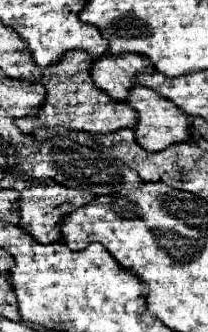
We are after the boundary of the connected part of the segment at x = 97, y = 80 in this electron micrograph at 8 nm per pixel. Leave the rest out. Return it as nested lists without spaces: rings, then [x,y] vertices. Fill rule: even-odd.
[[[125,53],[125,55],[105,55],[93,63],[93,83],[109,93],[115,101],[125,101],[129,91],[135,87],[137,73],[155,71],[151,61],[145,55]]]

